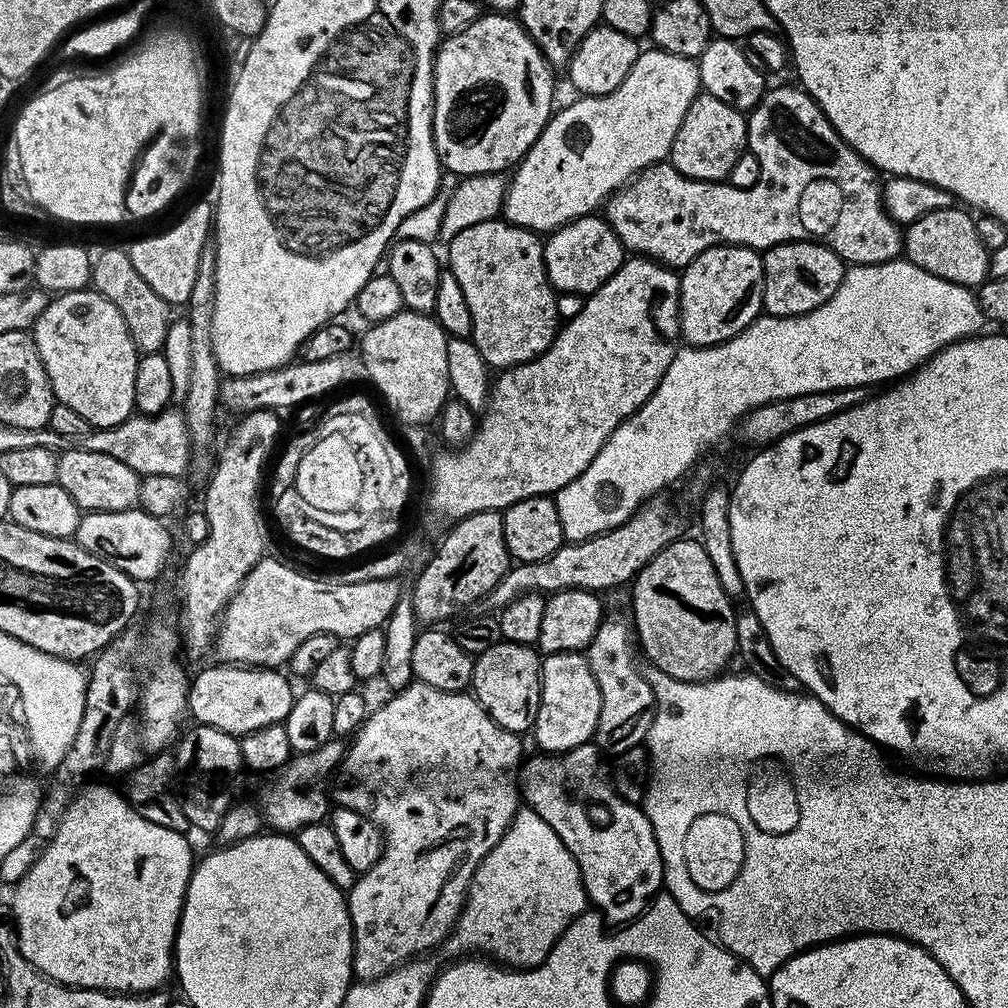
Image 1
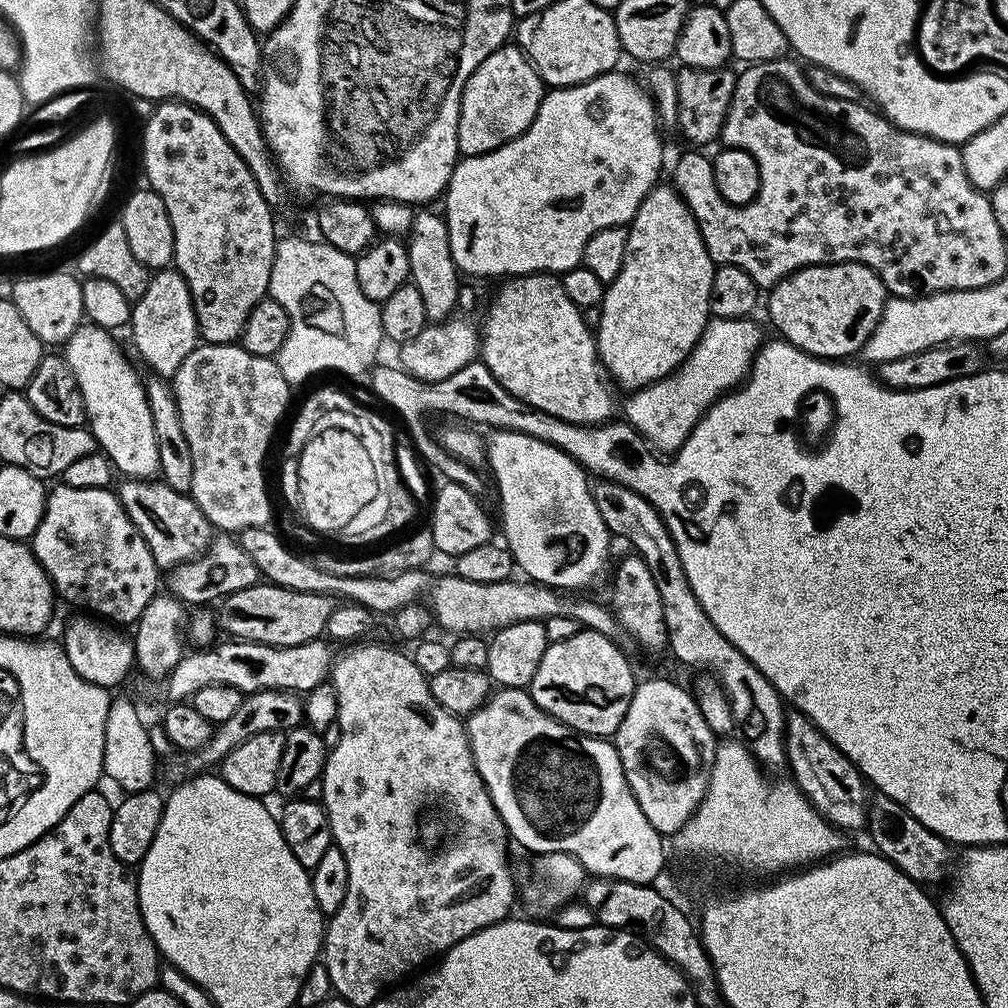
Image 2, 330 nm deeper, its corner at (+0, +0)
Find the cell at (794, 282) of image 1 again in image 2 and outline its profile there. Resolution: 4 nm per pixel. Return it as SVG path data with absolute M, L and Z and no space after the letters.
M812 264L782 278L767 296L768 316L783 339L807 355L840 362L855 357L874 334L890 293L864 264Z

